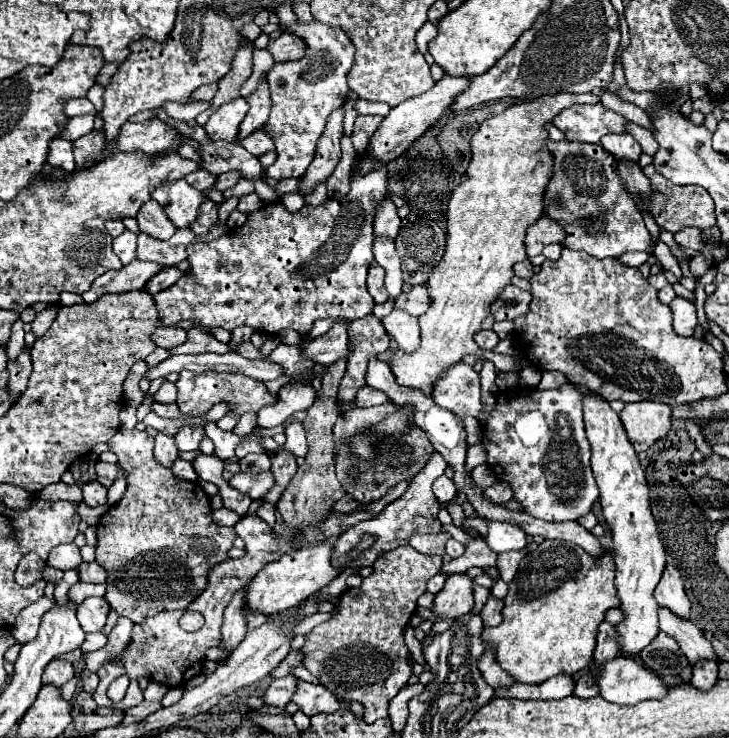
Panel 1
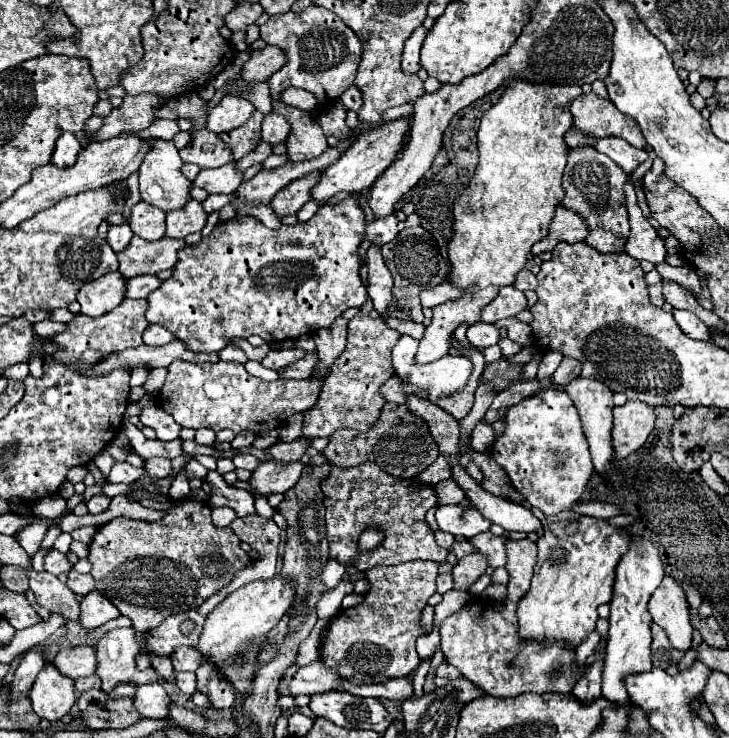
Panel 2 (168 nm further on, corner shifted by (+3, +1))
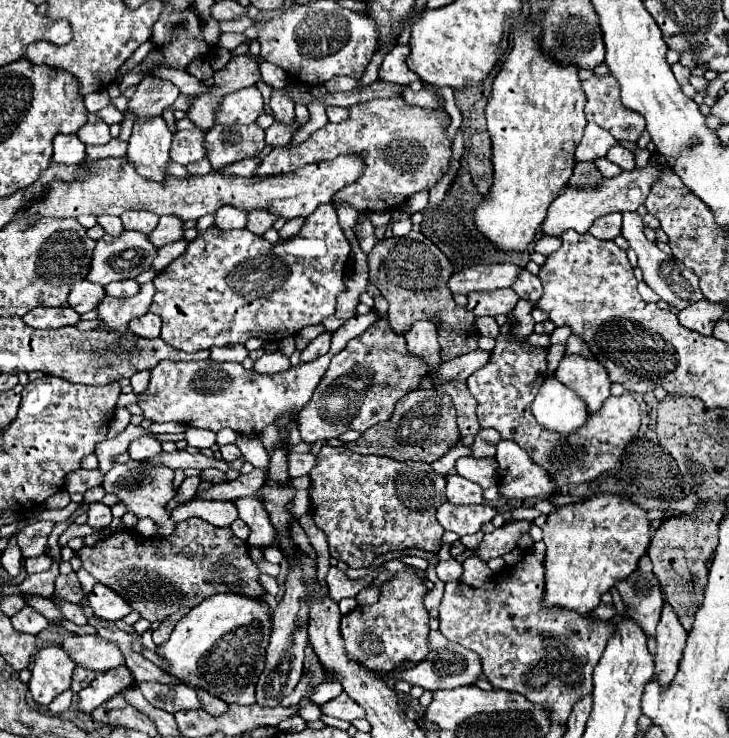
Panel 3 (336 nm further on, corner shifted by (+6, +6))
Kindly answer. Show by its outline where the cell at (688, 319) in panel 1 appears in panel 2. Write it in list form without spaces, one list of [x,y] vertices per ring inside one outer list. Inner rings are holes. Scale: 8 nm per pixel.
[[[672,310],[672,316],[676,320],[676,324],[680,326],[680,330],[690,336],[690,338],[696,338],[696,340],[710,340],[710,332],[708,332],[708,326],[696,318],[696,314],[688,312],[688,310]]]

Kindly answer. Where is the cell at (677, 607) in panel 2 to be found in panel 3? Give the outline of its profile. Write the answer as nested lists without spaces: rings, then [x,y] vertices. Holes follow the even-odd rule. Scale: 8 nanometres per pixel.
[[[667,603],[663,607],[655,639],[655,679],[659,679],[661,687],[667,687],[677,673],[677,665],[683,657],[683,647],[687,639],[687,631],[681,627],[675,611]]]

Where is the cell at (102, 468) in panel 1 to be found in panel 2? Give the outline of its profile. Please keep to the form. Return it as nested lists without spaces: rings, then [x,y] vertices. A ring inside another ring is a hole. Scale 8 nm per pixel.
[[[116,462],[108,474],[108,482],[134,482],[146,474],[144,468],[132,468],[128,462]]]

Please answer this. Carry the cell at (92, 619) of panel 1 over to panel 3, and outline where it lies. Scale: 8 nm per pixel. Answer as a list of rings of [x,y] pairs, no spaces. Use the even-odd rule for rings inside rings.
[[[97,583],[93,591],[87,595],[87,603],[91,605],[95,617],[105,621],[123,619],[133,611],[131,605],[125,599],[121,599],[121,595],[111,591],[111,587],[103,587],[101,583]]]

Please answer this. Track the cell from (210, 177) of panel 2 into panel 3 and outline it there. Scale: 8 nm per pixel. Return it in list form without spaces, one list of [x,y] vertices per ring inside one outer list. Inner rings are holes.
[[[251,157],[251,159],[243,159],[239,163],[233,163],[233,165],[225,167],[225,169],[221,169],[221,171],[229,173],[229,175],[239,175],[239,177],[251,177],[251,175],[255,175],[259,163],[261,163],[259,157]]]

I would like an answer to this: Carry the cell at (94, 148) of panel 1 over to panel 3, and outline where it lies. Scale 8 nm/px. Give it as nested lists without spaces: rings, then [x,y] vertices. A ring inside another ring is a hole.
[[[147,75],[139,85],[135,95],[129,99],[129,107],[125,111],[133,113],[135,117],[157,117],[163,113],[165,107],[173,105],[179,97],[179,89],[163,79]]]

